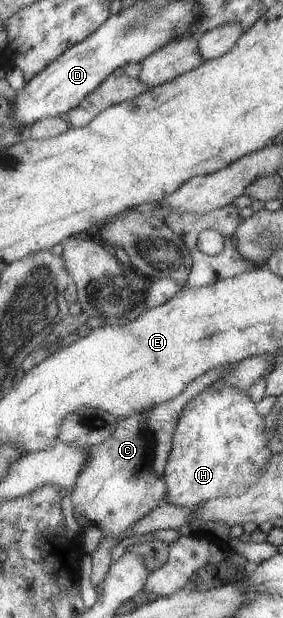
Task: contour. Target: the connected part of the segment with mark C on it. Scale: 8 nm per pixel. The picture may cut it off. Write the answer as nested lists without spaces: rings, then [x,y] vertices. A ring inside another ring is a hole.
[[[146,412],[116,419],[116,428],[104,442],[88,448],[90,458],[75,480],[70,492],[74,514],[84,515],[101,530],[97,547],[91,555],[90,584],[98,589],[111,566],[110,550],[138,519],[154,510],[166,496],[166,484],[152,470],[153,440],[145,423]]]

